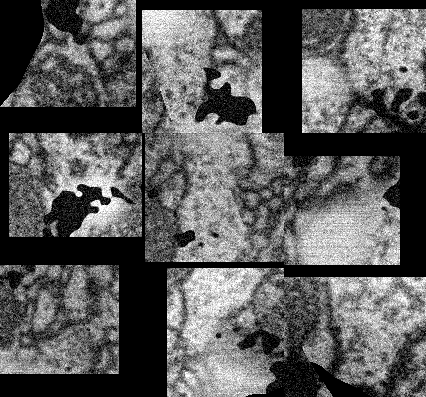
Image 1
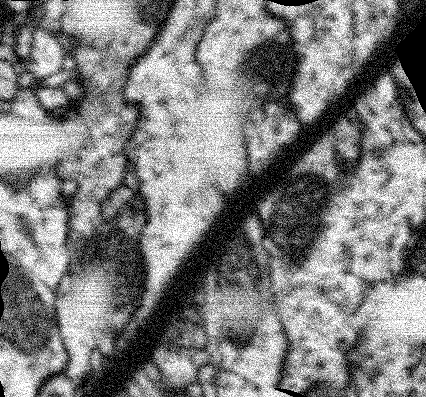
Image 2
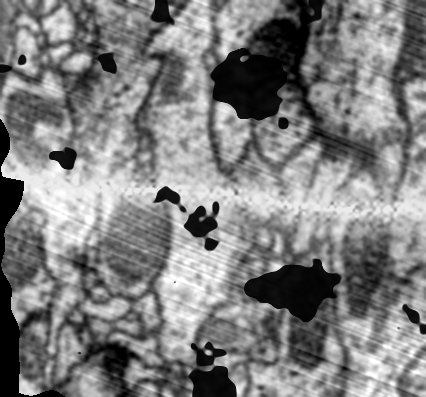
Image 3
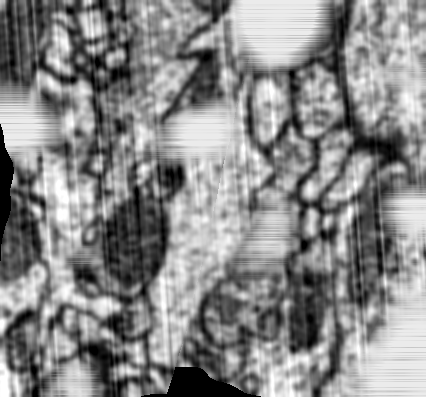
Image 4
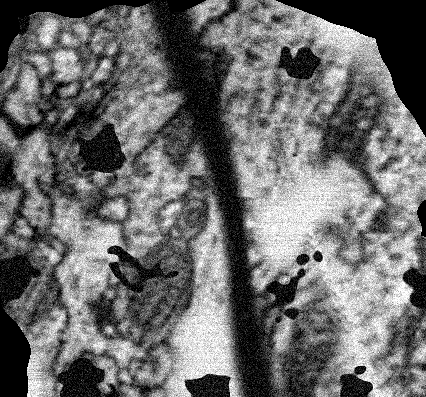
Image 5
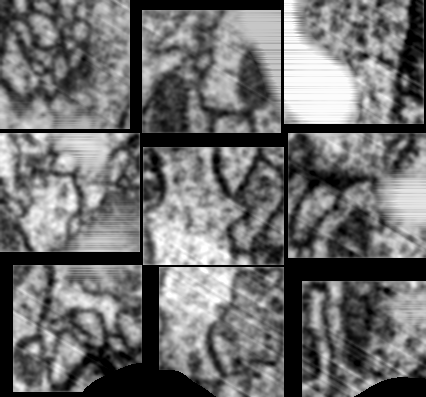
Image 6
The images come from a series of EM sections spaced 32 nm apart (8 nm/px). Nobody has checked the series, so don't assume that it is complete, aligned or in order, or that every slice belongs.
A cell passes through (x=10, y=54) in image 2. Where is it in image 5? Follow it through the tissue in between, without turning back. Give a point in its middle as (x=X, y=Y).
(x=41, y=60)

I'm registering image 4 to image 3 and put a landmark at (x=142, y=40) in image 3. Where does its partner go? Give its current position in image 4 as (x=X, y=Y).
(x=176, y=42)

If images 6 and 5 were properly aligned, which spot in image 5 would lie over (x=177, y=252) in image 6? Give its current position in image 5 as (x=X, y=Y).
(x=215, y=282)

